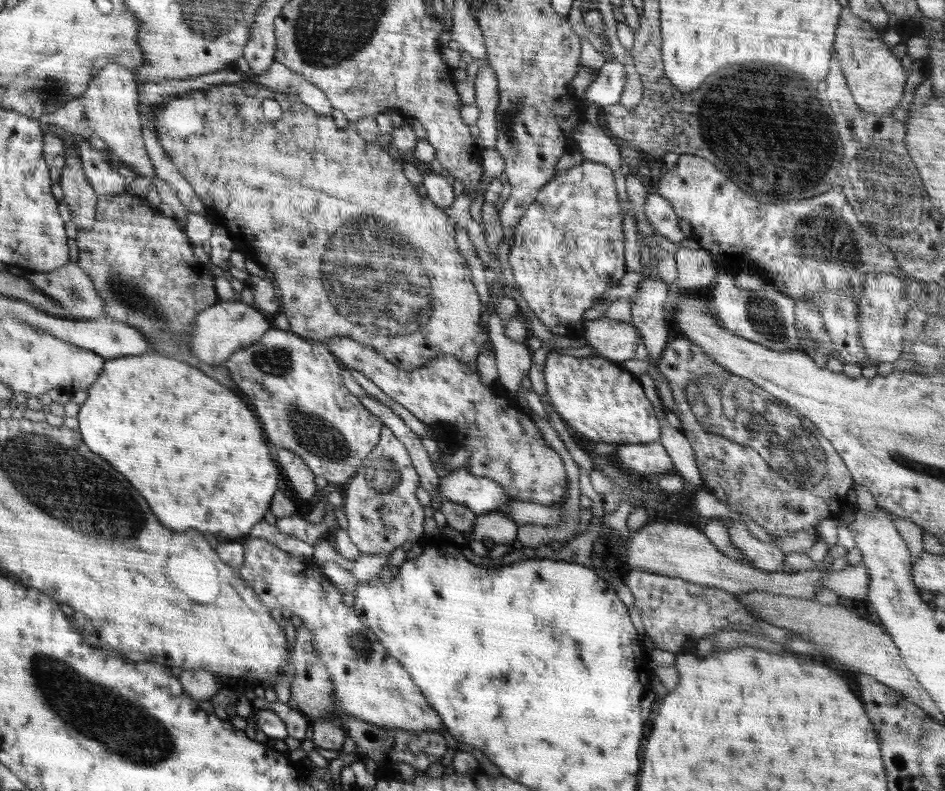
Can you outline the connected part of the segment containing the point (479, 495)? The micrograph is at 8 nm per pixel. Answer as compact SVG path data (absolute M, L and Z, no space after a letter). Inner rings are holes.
M466 468L451 471L439 480L437 491L431 496L431 508L440 509L443 498L463 505L477 516L508 508L514 501L495 480L474 476Z

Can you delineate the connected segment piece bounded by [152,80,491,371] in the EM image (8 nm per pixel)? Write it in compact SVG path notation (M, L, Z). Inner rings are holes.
M250 80L212 85L203 90L181 93L168 102L154 105L152 116L157 129L158 142L170 158L171 167L176 168L177 172L194 187L211 220L227 230L234 244L233 250L241 252L242 256L248 257L274 274L273 284L281 290L279 312L288 317L290 330L293 333L326 344L331 338L351 338L364 346L374 347L378 354L400 367L400 370L416 370L440 355L452 355L460 362L476 367L476 358L480 349L488 343L491 344L491 340L489 331L480 327L482 303L472 283L466 258L460 253L454 239L455 220L435 204L422 206L424 198L404 175L401 159L392 157L387 153L387 149L378 143L364 140L357 133L354 123L350 122L345 128L336 128L331 115L318 114L300 102L297 96L270 90ZM266 98L272 98L282 104L286 102L282 120L270 121L270 118L266 118Z

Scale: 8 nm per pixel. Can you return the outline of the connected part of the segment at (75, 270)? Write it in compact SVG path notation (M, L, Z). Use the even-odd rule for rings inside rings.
M76 261L53 272L31 272L27 276L39 291L62 305L74 318L97 319L103 316L103 298Z

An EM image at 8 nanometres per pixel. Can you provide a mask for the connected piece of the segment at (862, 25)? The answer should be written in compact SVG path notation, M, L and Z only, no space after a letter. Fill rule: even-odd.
M848 7L842 9L835 31L833 50L855 103L861 111L881 115L891 113L903 97L907 74L901 59L892 53L882 38L883 31L872 28Z

